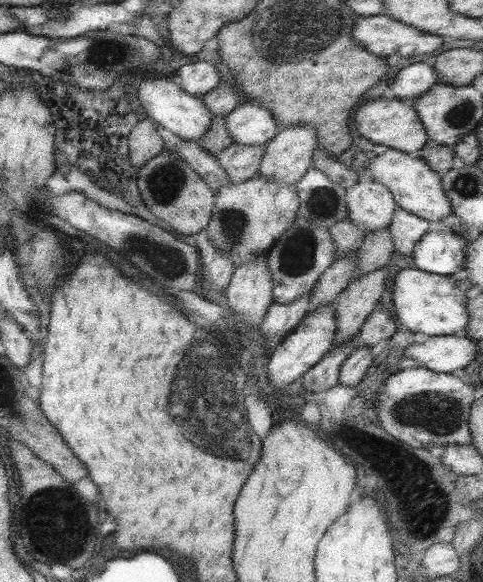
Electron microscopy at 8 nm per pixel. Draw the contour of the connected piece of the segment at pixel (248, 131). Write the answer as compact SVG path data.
M249 101L227 113L224 124L232 143L240 145L266 144L278 130L270 110Z

